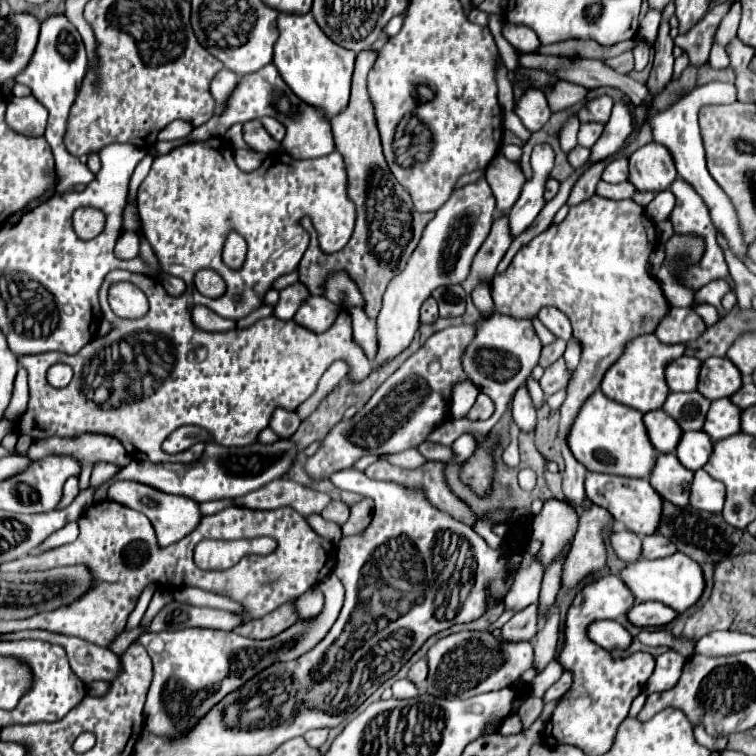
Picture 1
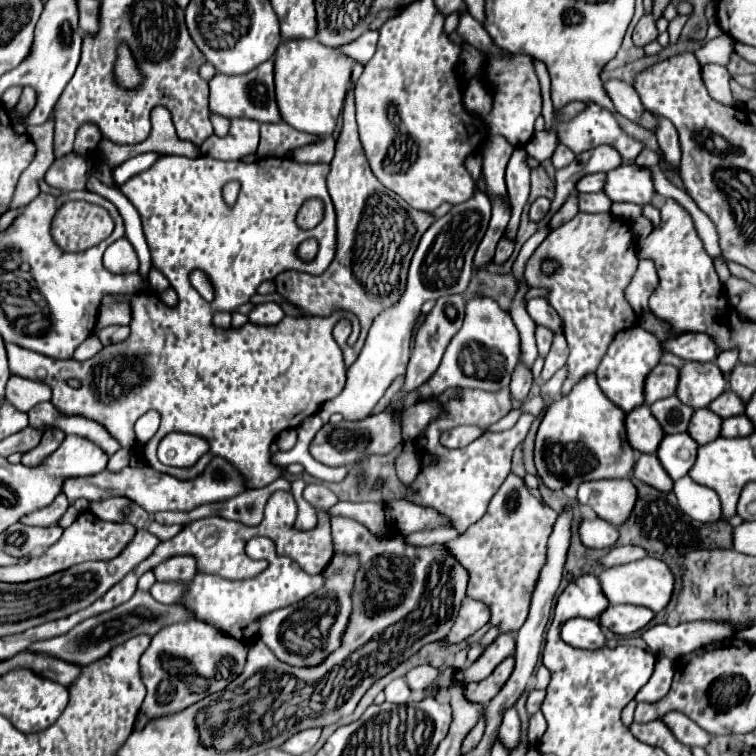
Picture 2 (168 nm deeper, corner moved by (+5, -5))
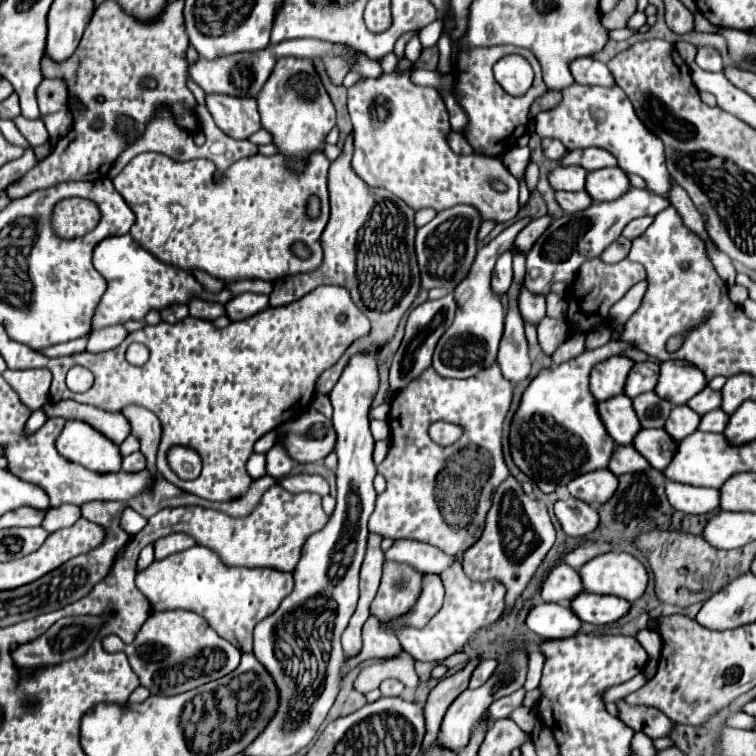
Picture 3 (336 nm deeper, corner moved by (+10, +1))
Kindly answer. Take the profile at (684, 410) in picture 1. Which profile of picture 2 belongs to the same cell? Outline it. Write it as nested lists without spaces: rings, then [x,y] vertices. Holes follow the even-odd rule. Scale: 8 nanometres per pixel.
[[[677,396],[657,400],[649,408],[651,408],[653,416],[657,418],[657,422],[661,424],[661,428],[665,430],[665,434],[687,432],[689,420],[691,420],[691,416],[695,412],[693,408],[681,404],[681,400],[677,400]]]

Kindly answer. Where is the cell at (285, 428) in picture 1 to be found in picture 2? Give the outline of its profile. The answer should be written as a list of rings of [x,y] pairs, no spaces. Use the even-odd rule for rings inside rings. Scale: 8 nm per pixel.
[[[289,428],[289,430],[285,430],[285,432],[281,432],[281,434],[277,436],[277,446],[279,446],[279,450],[291,450],[295,442],[297,442],[297,432],[295,432],[293,428]]]

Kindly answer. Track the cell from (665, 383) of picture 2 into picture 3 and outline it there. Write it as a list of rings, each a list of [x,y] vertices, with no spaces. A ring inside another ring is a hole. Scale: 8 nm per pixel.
[[[638,362],[632,366],[628,378],[626,378],[626,384],[624,384],[624,394],[628,398],[636,398],[638,394],[644,394],[644,392],[650,392],[656,382],[658,382],[658,362]]]

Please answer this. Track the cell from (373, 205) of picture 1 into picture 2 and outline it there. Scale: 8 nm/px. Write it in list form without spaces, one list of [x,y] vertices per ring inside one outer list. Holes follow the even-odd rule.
[[[351,82],[343,104],[343,128],[339,132],[335,158],[331,160],[331,172],[327,176],[327,188],[337,212],[337,256],[321,276],[289,270],[275,278],[277,292],[307,314],[327,316],[339,310],[347,310],[359,318],[359,340],[355,346],[345,348],[347,366],[357,360],[373,318],[383,308],[395,304],[403,294],[411,256],[423,232],[435,222],[431,214],[413,210],[401,196],[397,196],[393,190],[387,190],[373,176],[357,134],[353,88],[355,84]]]

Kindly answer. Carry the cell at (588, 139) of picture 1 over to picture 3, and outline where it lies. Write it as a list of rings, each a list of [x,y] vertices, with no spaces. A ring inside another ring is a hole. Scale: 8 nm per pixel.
[[[568,86],[562,90],[560,106],[540,112],[538,122],[534,118],[534,128],[540,138],[556,138],[566,146],[566,150],[590,146],[608,150],[616,156],[618,166],[624,172],[638,174],[650,192],[668,198],[672,180],[666,170],[664,144],[642,124],[634,112],[632,102],[618,86]]]

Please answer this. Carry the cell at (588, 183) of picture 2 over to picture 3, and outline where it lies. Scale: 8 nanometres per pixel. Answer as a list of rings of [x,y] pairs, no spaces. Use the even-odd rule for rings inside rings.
[[[556,166],[548,174],[548,182],[554,190],[578,192],[578,190],[584,190],[586,170],[582,166]]]

